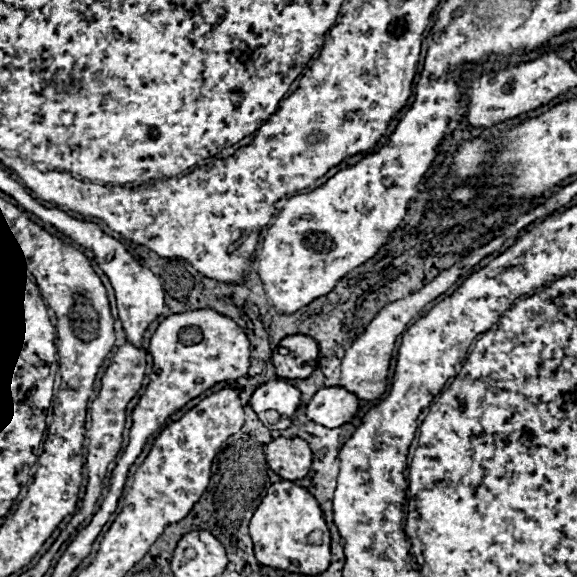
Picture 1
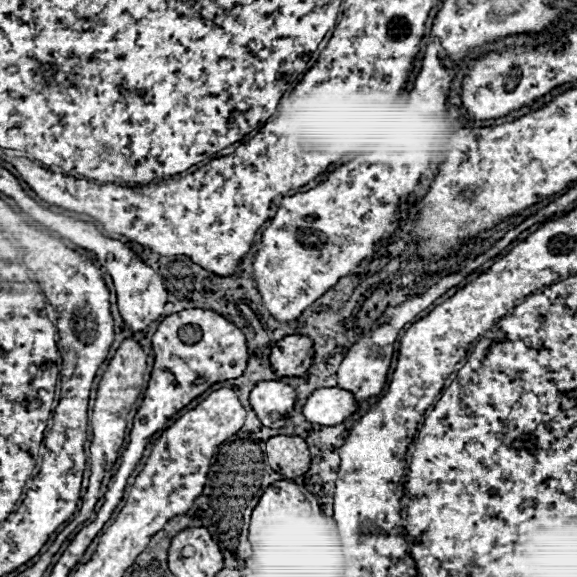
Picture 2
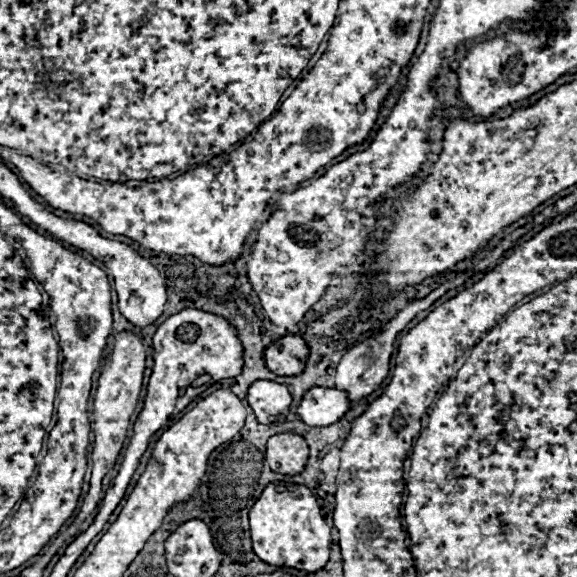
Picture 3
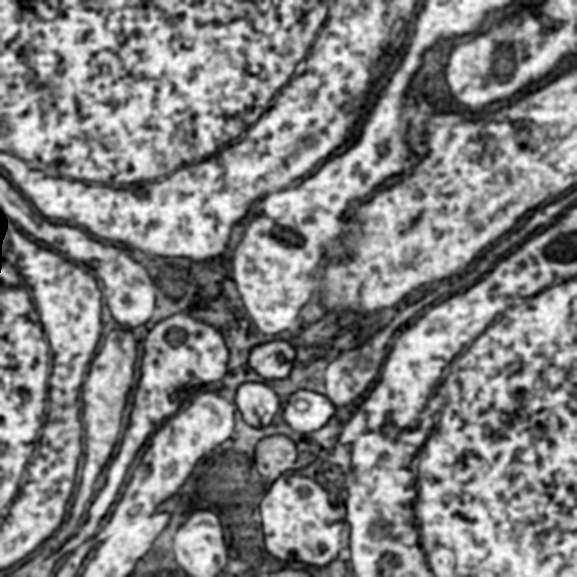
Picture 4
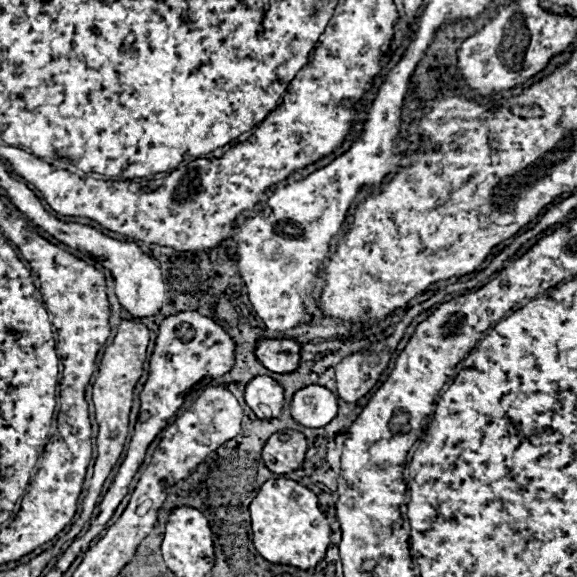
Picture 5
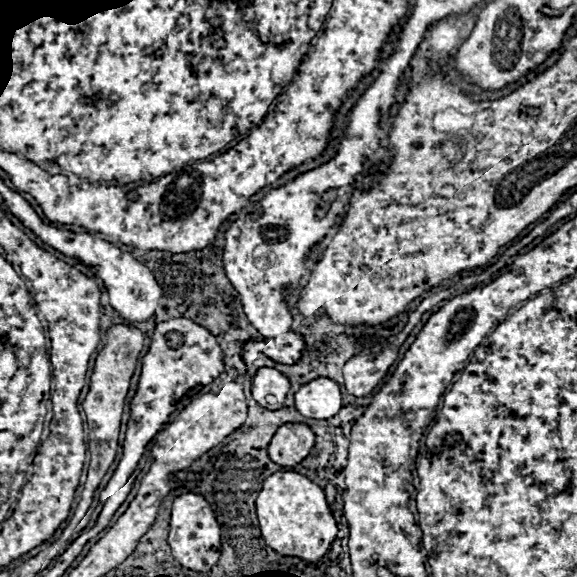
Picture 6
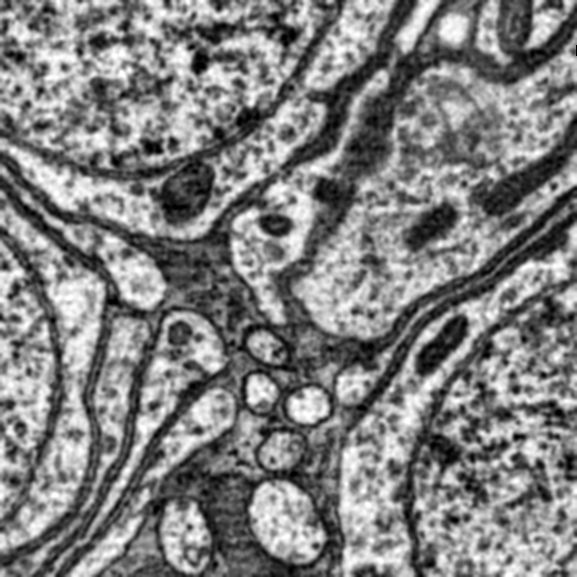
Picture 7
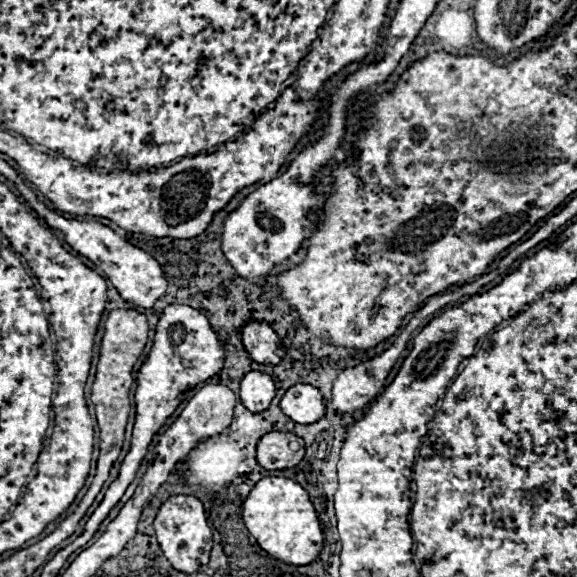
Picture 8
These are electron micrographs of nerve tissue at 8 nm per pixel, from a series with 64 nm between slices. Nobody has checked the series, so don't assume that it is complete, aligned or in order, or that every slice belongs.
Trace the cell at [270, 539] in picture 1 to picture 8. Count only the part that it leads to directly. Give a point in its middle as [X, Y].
[279, 514]

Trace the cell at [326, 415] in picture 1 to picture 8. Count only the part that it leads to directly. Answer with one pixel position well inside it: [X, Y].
[304, 404]

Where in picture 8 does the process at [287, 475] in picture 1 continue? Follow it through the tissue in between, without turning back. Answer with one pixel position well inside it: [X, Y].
[274, 453]

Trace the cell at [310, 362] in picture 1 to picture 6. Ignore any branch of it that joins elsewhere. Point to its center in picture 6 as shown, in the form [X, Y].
[283, 346]

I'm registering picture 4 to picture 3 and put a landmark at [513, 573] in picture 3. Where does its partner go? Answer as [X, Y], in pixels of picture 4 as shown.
[523, 569]

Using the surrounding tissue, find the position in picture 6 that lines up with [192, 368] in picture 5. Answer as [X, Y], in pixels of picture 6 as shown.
[184, 375]

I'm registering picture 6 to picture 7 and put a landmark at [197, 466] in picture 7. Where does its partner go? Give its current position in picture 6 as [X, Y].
[205, 459]

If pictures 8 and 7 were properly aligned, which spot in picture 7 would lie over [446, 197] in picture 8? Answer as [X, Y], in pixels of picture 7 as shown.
[446, 197]

